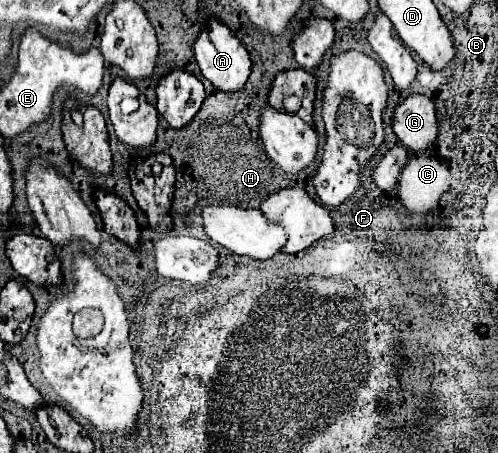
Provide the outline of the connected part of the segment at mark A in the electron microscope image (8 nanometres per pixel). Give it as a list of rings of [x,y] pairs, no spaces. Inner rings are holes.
[[[210,18],[208,26],[202,28],[202,32],[198,36],[200,38],[196,38],[196,42],[194,42],[194,58],[196,58],[204,78],[208,78],[218,90],[224,90],[224,92],[240,90],[240,86],[244,86],[244,82],[248,80],[248,74],[252,68],[252,62],[248,58],[246,48],[242,46],[242,42],[218,18]]]

